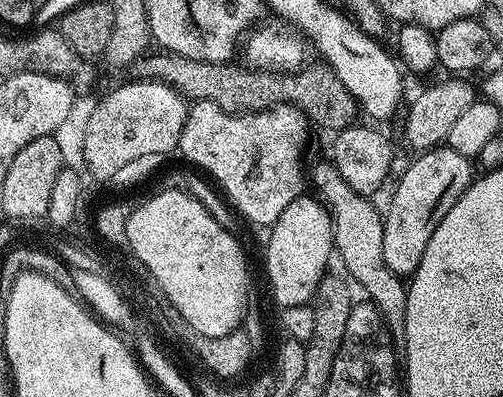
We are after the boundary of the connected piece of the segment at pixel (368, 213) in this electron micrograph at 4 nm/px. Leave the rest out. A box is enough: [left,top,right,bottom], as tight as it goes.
[316,165,407,357]

